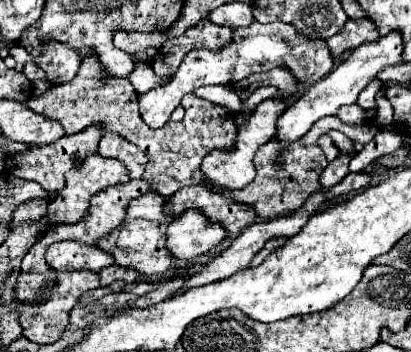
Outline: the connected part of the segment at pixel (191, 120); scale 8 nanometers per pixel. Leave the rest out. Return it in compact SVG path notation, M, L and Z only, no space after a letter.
M85 53L79 73L73 81L53 85L53 89L45 93L45 97L31 99L27 105L39 115L59 121L65 129L65 135L79 133L87 125L99 123L107 131L119 133L127 141L135 143L149 157L143 179L149 181L151 189L163 197L171 197L177 189L185 185L197 185L201 181L207 181L199 165L211 149L229 149L229 145L235 144L238 127L233 113L197 97L195 93L189 93L181 101L181 105L185 107L183 121L167 121L165 127L151 129L139 115L137 93L129 79L109 77L101 67L101 61L97 59L97 53Z

